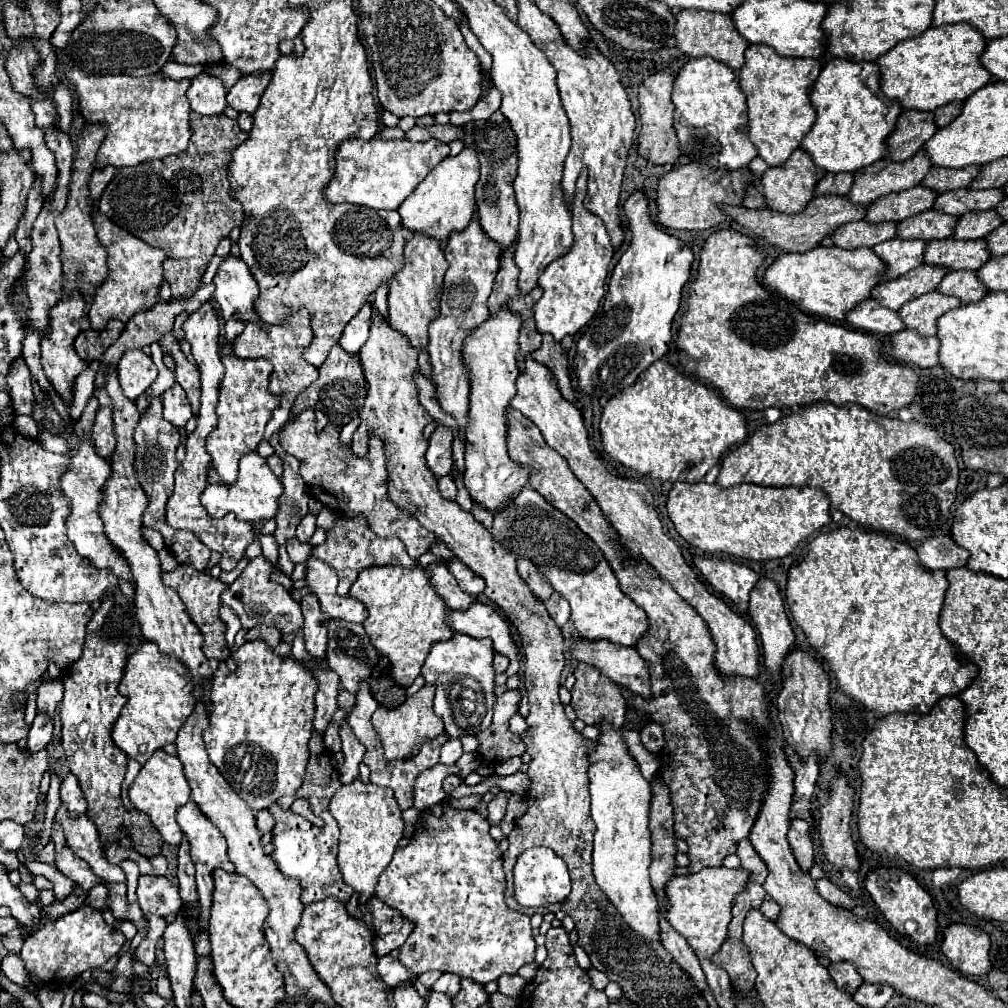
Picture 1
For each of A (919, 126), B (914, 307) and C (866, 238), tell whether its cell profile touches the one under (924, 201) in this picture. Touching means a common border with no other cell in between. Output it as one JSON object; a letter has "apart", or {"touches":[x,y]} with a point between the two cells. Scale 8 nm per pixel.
{"A":"apart","B":"apart","C":{"touches":[881,222]}}

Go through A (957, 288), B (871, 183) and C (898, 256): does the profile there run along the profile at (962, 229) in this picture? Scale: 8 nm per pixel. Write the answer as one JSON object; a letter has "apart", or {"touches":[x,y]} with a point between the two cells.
{"A":"apart","B":"apart","C":"apart"}

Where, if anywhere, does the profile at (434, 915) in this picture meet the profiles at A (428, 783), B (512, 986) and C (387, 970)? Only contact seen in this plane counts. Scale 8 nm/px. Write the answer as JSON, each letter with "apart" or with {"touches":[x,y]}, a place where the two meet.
{"A":{"touches":[433,805]},"B":{"touches":[506,973]},"C":{"touches":[407,967]}}

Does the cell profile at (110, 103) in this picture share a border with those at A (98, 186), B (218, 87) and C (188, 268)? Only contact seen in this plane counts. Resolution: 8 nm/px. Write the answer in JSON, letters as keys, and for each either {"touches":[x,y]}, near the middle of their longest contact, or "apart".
{"A":{"touches":[106,166]},"B":{"touches":[187,96]},"C":{"touches":[169,155]}}

